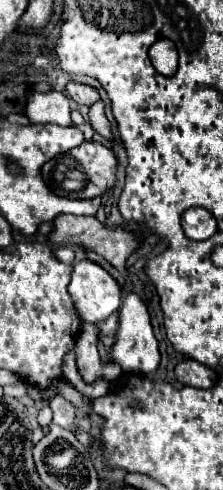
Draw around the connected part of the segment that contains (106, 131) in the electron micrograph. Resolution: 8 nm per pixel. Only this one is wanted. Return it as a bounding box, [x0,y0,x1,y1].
[88,101,112,141]

